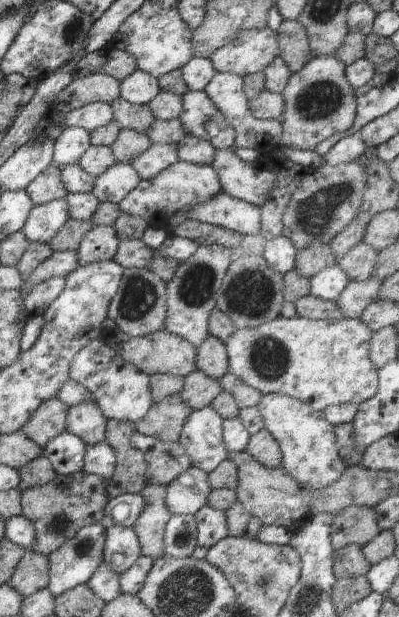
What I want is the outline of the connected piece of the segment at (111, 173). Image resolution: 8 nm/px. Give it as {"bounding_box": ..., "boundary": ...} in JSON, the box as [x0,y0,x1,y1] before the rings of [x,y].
{"bounding_box":[93,163,141,204],"boundary":[[[115,163],[103,175],[95,178],[93,195],[101,202],[120,204],[141,181],[132,164]]]}

